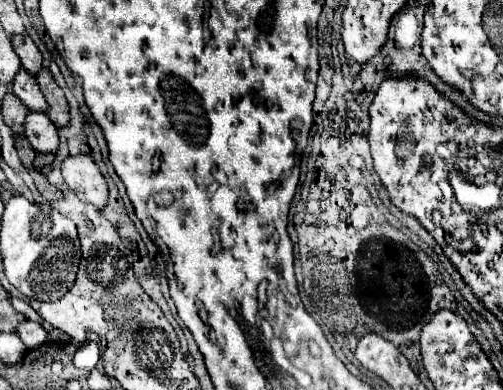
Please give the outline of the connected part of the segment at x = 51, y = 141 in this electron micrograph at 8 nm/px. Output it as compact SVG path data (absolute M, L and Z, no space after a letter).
M29 112L25 118L25 136L37 152L55 152L59 144L57 128L47 114Z

